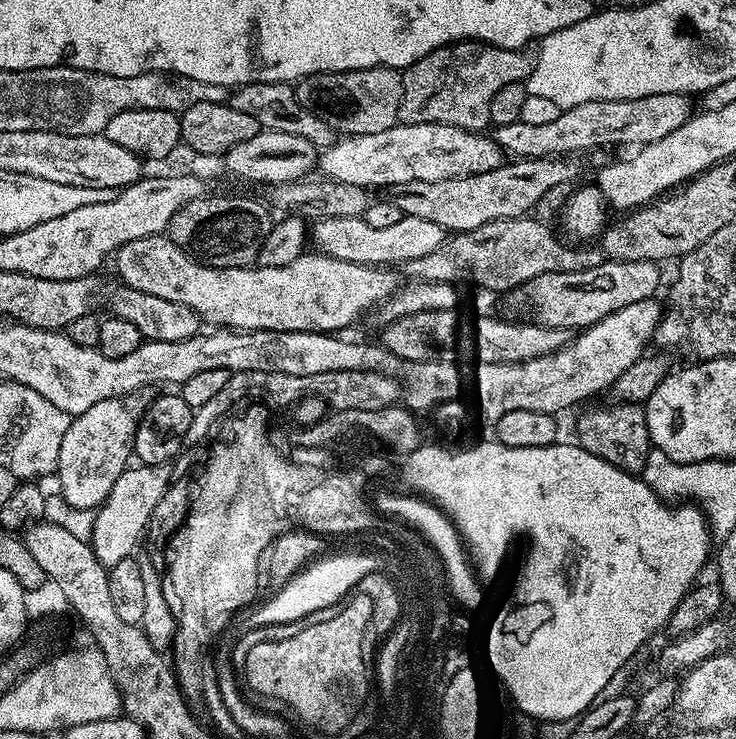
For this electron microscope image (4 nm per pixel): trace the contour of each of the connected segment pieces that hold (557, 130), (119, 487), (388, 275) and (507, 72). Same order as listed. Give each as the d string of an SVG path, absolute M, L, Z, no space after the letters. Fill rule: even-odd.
M675 92L674 94L650 94L646 98L634 98L633 100L603 100L602 102L582 102L578 106L573 108L566 108L561 110L558 114L558 118L554 118L554 122L545 122L543 126L526 126L526 122L522 122L520 119L515 120L513 124L501 124L495 129L494 139L497 144L505 153L509 152L509 157L512 158L554 158L559 154L572 154L568 152L582 152L586 148L600 148L603 144L632 144L631 146L643 146L650 142L658 142L658 138L666 138L666 134L670 134L674 130L678 130L678 126L682 126L687 122L690 115L690 109L688 109L689 97L683 92Z
M165 465L130 466L114 482L107 498L95 513L96 522L92 527L90 541L96 557L104 563L105 568L112 568L118 562L122 562L122 558L133 555L137 551L142 536L144 538L149 529L158 497L164 491L162 485L165 483L166 471L168 470ZM160 484L161 486L158 487Z
M167 235L147 236L134 242L126 242L114 253L116 268L127 287L135 292L155 294L166 302L178 302L190 306L205 321L213 320L216 326L235 328L245 332L274 330L275 332L330 332L339 333L339 328L348 328L359 316L379 309L384 301L398 291L396 276L391 267L355 264L323 254L305 254L290 262L290 266L261 268L215 268L197 260L195 256L178 247Z
M457 40L454 44L445 44L443 48L435 48L430 54L426 54L421 60L416 60L409 68L403 69L404 81L402 82L402 98L399 119L405 124L445 124L446 126L458 126L465 128L468 132L484 132L489 127L490 121L490 102L494 98L494 94L498 94L498 90L502 90L502 86L510 86L511 84L524 84L528 75L532 72L534 63L533 53L528 50L519 48L499 48L493 44L485 44L478 40Z

